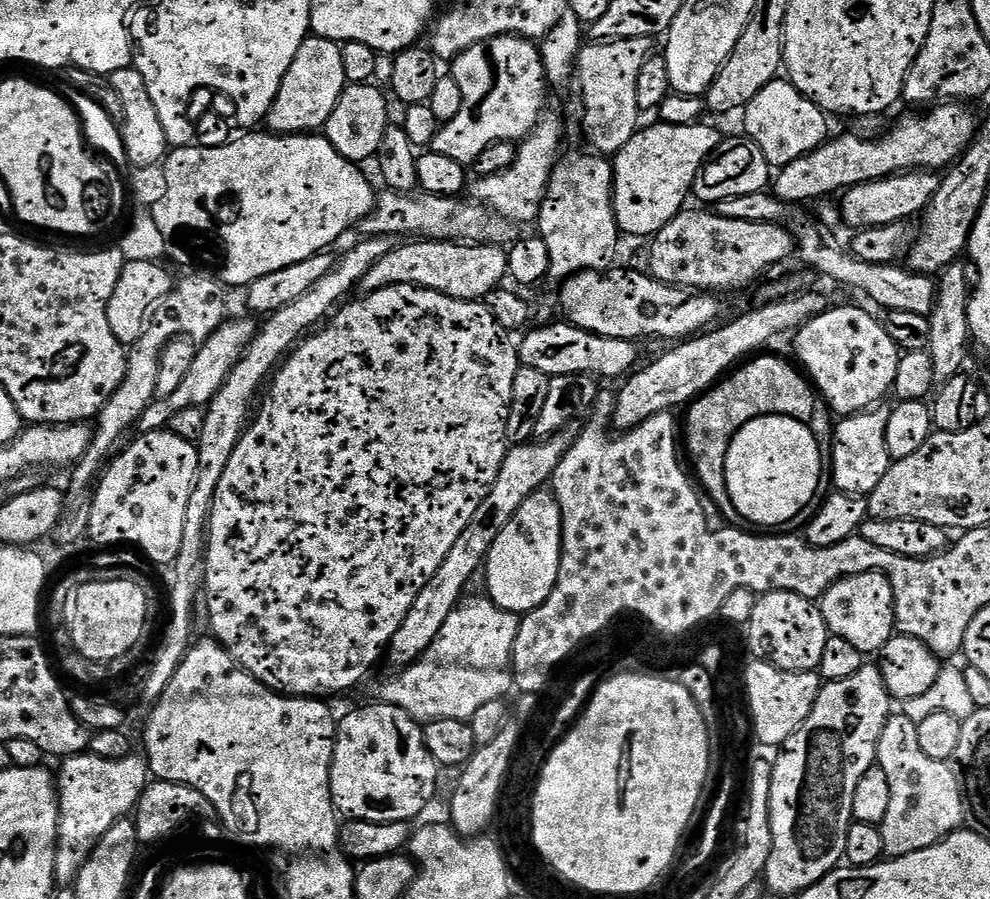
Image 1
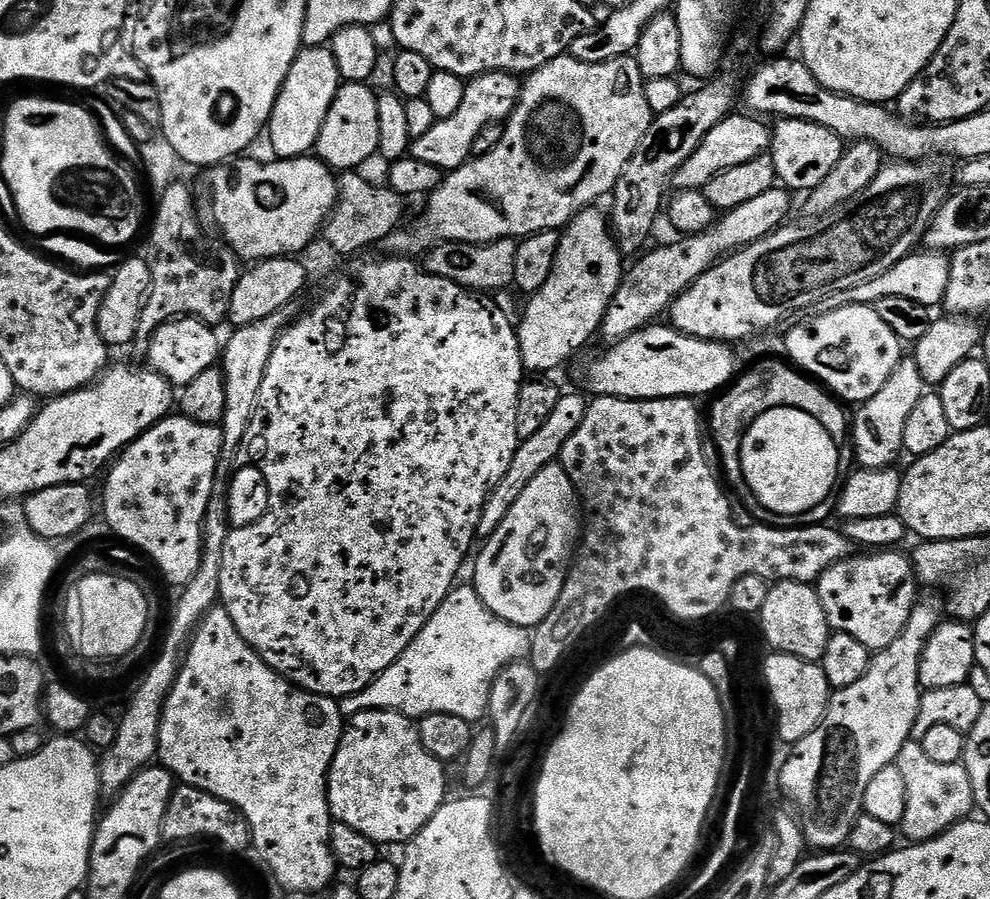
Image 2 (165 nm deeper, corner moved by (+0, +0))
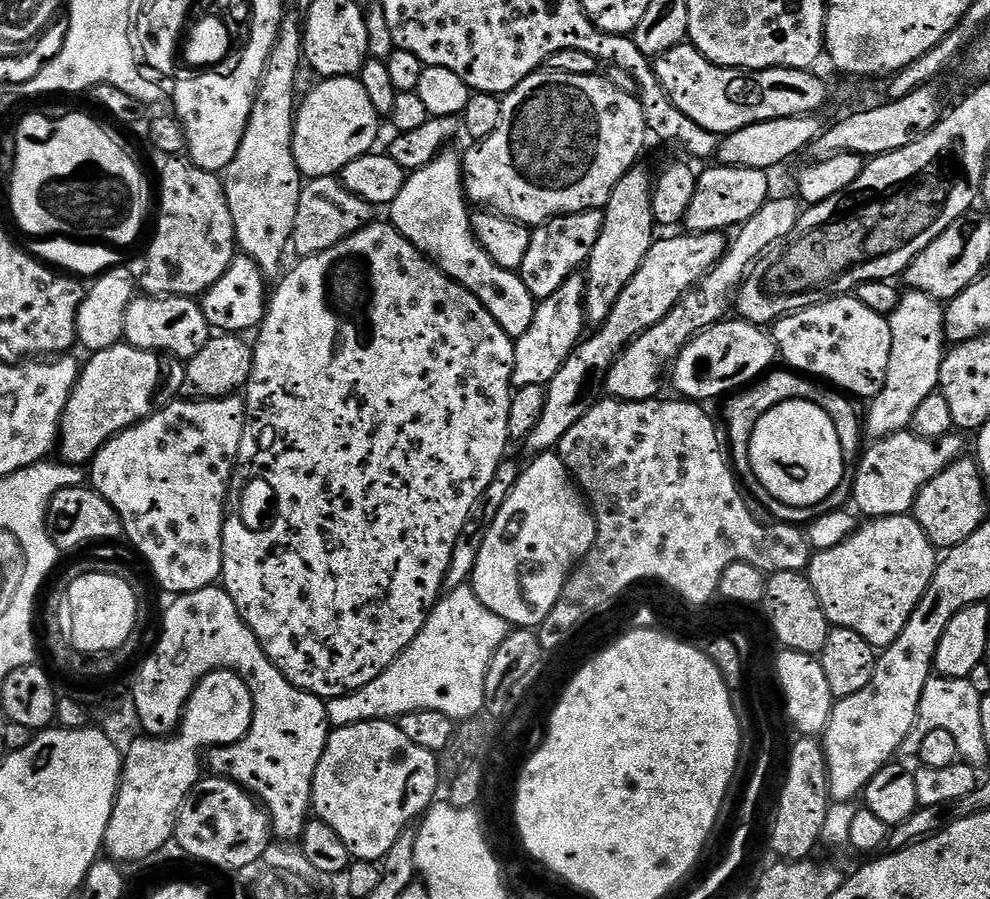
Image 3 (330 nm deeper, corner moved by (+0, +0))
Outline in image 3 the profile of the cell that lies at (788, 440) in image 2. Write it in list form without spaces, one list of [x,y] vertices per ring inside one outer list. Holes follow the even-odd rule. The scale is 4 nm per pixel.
[[[787,400],[758,418],[750,438],[750,462],[758,482],[775,500],[790,506],[815,506],[842,483],[846,465],[834,422],[822,406],[809,400]]]

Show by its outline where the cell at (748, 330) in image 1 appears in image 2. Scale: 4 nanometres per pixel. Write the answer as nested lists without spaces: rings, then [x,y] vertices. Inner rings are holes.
[[[913,250],[909,256],[902,258],[902,262],[890,266],[890,270],[886,270],[886,274],[879,275],[870,282],[862,283],[861,286],[852,287],[848,291],[838,292],[827,297],[818,303],[816,308],[819,313],[831,312],[844,304],[875,305],[882,298],[909,298],[920,305],[934,308],[936,304],[938,306],[943,303],[946,282],[950,282],[950,259],[945,253]]]

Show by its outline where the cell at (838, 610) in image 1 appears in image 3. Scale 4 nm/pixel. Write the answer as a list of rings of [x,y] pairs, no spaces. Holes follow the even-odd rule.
[[[911,514],[907,516],[882,516],[861,523],[857,527],[855,534],[850,538],[846,538],[846,542],[842,542],[830,550],[816,552],[808,562],[806,575],[808,581],[814,586],[814,594],[818,594],[818,602],[822,602],[822,610],[826,614],[829,625],[845,628],[846,630],[854,630],[854,634],[862,634],[862,638],[866,638],[866,642],[870,642],[873,648],[883,650],[889,648],[896,641],[898,634],[902,634],[902,630],[906,626],[910,614],[914,614],[914,610],[918,606],[922,594],[926,594],[926,586],[930,586],[930,578],[934,578],[934,570],[937,563],[938,549],[936,545],[930,542],[930,538],[926,538],[926,534],[922,530],[922,526],[918,526],[915,516]]]

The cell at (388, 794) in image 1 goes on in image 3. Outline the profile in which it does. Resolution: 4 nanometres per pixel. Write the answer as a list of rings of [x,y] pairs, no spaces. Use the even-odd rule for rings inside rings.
[[[367,720],[345,728],[332,728],[314,774],[312,812],[315,819],[326,822],[346,842],[353,861],[380,862],[390,846],[398,842],[398,834],[432,807],[440,776],[437,753],[414,746],[402,734],[399,723]]]

